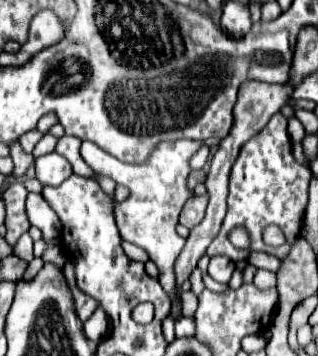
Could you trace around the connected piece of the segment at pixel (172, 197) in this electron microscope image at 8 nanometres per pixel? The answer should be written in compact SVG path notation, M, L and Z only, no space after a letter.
M189 139L163 141L151 151L147 161L139 165L139 163L123 163L113 155L109 155L107 151L99 149L91 141L83 141L81 145L81 157L97 175L111 177L117 185L129 189L131 195L127 197L127 201L115 205L115 217L121 231L121 239L145 249L149 259L159 267L159 283L171 299L173 319L181 315L181 291L177 291L173 265L185 245L185 239L177 235L175 227L185 201L191 197L191 193L185 187L185 181L189 175L189 159L197 153L199 147L201 147L199 141L189 141Z

